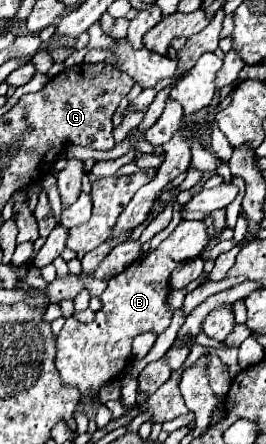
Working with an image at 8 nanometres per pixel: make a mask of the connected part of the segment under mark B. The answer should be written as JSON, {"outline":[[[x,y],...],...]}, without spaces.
{"outline":[[[180,221],[172,235],[160,243],[156,251],[138,259],[126,271],[107,282],[102,293],[102,309],[96,313],[92,323],[80,323],[74,317],[68,317],[60,335],[58,335],[58,357],[56,369],[64,385],[80,389],[78,407],[84,409],[88,419],[94,419],[96,409],[102,405],[98,391],[104,383],[118,377],[130,361],[130,349],[136,335],[154,331],[162,333],[172,319],[168,307],[168,279],[174,267],[182,261],[196,259],[208,245],[208,227],[204,221]]]}

